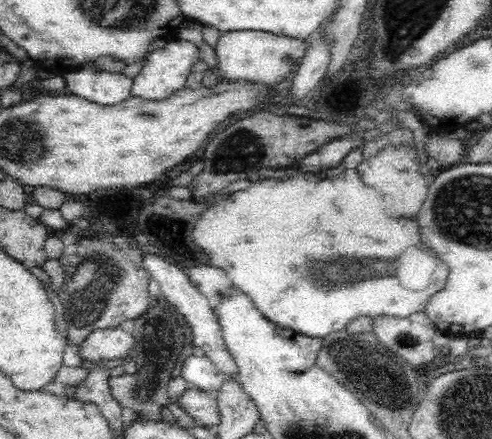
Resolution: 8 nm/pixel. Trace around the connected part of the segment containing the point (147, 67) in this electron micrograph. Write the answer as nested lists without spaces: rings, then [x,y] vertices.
[[[175,38],[163,48],[157,48],[157,50],[151,51],[146,56],[140,74],[134,78],[131,89],[132,96],[150,101],[160,101],[171,96],[178,89],[186,86],[191,69],[197,61],[202,61],[202,56],[200,56],[200,50],[197,46],[188,40]]]

